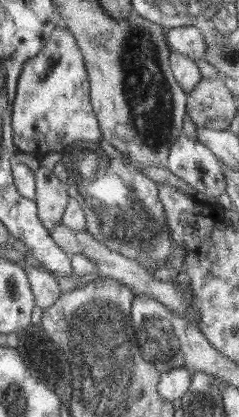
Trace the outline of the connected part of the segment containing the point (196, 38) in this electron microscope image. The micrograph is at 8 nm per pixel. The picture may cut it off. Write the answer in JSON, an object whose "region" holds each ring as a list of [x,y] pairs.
{"region":[[[195,25],[169,28],[168,47],[171,47],[173,52],[179,52],[195,62],[204,59],[208,51],[204,34]]]}

